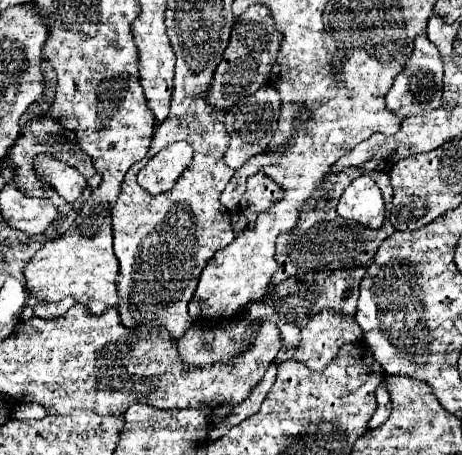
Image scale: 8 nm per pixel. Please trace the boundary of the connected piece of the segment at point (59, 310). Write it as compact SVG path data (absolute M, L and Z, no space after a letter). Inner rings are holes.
M66 297L58 303L36 303L34 307L34 315L42 317L42 319L54 319L54 317L62 317L66 313L66 309L70 309L72 305L76 305L76 301L72 297Z

